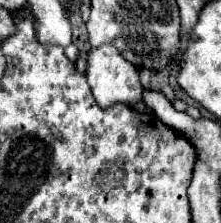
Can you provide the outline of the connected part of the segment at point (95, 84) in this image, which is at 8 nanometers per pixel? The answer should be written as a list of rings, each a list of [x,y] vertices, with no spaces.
[[[105,45],[105,47],[97,47],[89,51],[87,57],[87,83],[93,91],[93,97],[97,101],[97,105],[101,109],[109,109],[113,105],[125,105],[135,109],[137,113],[145,113],[145,115],[153,115],[153,109],[143,101],[143,85],[139,81],[139,71],[135,65],[131,65],[129,61],[125,61],[121,57],[121,53],[117,49],[113,49],[113,45]]]

